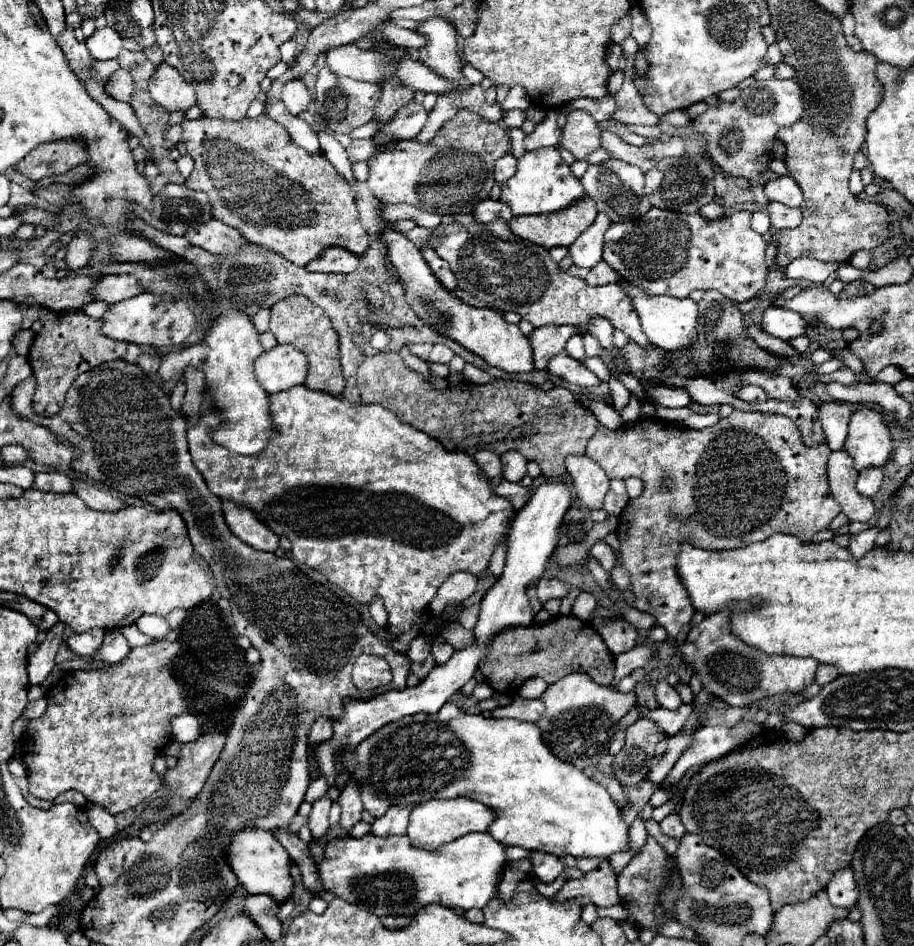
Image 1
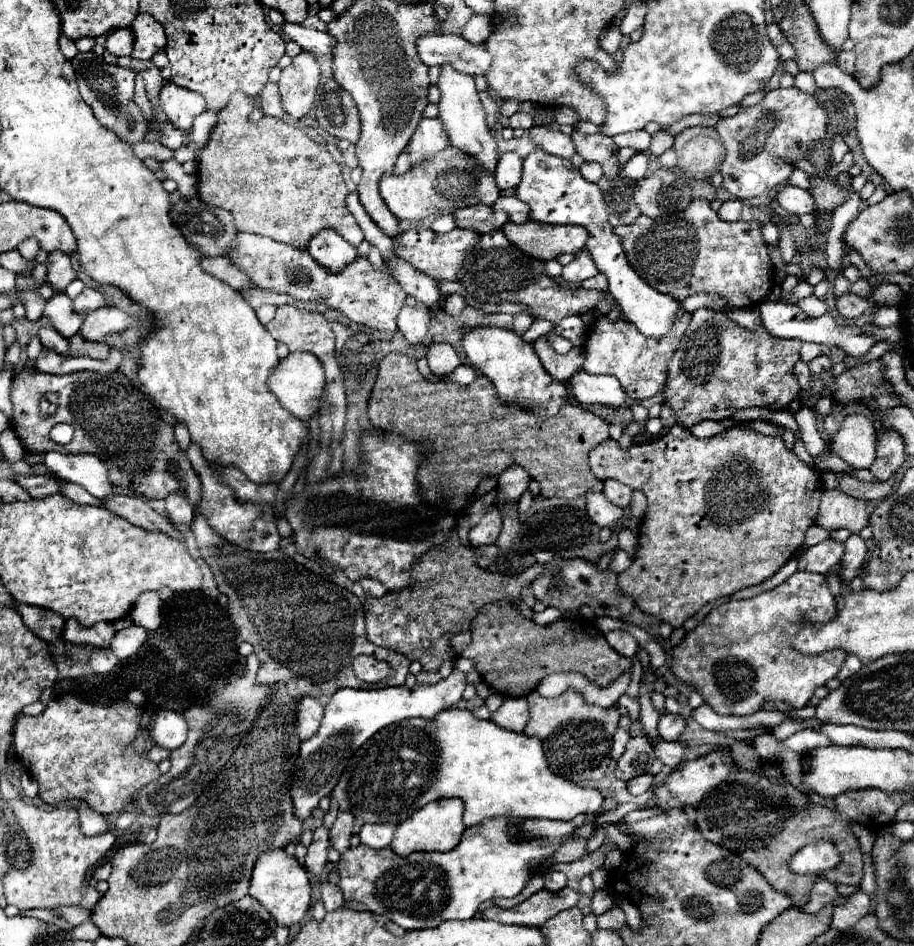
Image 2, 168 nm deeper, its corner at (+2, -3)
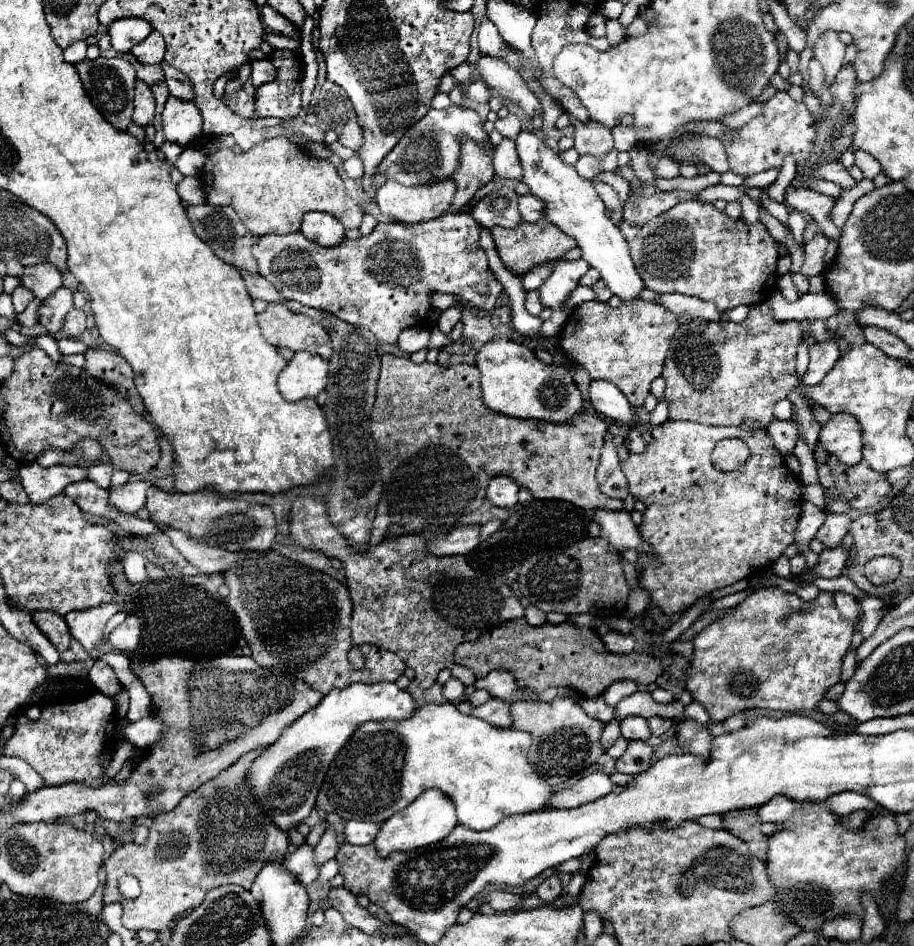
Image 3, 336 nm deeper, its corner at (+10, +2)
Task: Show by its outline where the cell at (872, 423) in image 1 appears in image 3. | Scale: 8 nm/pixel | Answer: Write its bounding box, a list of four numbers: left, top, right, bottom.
[819,414,861,464]

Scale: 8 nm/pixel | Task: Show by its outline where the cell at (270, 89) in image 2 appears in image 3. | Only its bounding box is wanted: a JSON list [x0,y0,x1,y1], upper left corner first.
[251,60,277,90]

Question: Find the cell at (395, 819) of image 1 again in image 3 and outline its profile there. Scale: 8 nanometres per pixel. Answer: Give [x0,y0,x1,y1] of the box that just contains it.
[345,822,379,844]

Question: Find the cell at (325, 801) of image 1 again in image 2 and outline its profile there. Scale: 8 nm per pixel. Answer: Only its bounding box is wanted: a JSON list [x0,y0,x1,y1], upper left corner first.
[303,827,329,877]

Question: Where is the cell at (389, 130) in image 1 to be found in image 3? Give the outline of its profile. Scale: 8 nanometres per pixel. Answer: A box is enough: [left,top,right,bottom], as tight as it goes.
[379,106,487,186]

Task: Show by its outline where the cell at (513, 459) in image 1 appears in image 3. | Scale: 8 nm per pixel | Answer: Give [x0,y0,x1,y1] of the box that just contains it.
[487,476,519,508]

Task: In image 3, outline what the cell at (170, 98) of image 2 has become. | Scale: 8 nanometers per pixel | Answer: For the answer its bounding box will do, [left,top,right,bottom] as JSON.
[163,96,201,146]

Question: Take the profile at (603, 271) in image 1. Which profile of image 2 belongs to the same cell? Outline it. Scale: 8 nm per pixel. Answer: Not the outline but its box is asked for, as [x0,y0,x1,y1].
[579,273,607,291]

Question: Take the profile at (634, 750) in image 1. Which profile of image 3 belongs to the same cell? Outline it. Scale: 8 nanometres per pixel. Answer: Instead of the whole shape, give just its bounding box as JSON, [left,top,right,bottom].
[615,740,653,774]

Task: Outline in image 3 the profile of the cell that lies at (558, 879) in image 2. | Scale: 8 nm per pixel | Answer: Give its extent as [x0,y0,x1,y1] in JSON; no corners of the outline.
[537,874,563,902]

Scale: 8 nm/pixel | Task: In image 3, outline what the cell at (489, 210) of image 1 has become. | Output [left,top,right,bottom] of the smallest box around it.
[517,194,545,222]

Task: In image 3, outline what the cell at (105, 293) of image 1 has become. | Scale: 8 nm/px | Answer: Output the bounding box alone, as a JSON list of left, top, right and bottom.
[39,286,73,334]

